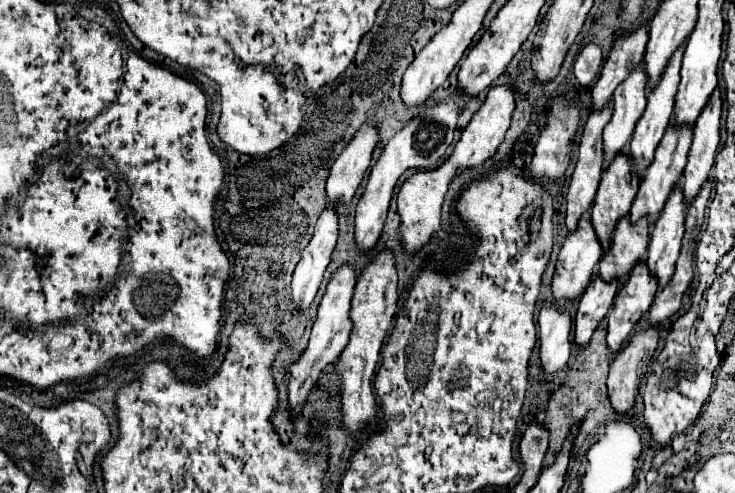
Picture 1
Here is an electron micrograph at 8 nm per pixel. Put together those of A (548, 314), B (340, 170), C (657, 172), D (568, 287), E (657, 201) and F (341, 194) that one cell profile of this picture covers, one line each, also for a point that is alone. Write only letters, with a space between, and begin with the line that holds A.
A
B F
C E
D

